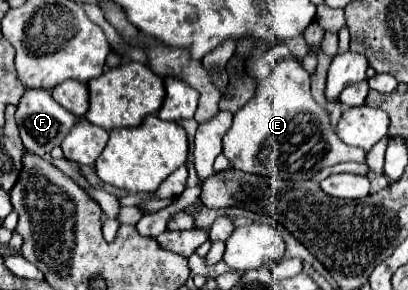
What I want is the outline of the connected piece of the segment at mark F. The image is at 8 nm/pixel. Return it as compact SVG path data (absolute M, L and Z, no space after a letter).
M28 89L18 105L16 111L16 123L20 125L22 143L26 149L32 149L34 153L40 153L40 157L50 159L50 151L62 143L62 139L70 133L70 129L80 121L74 113L60 107L52 95L46 89Z

